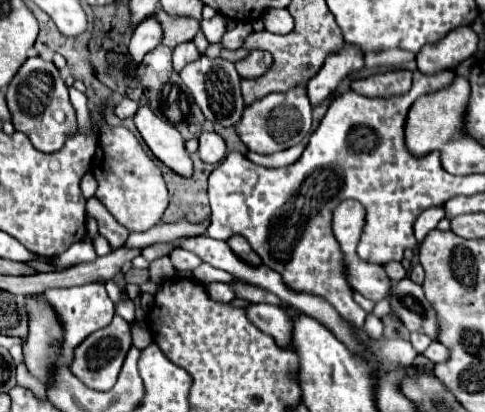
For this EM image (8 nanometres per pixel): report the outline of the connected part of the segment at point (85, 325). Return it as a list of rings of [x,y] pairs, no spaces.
[[[87,283],[81,287],[67,287],[67,289],[45,289],[41,293],[57,311],[61,317],[61,323],[65,327],[65,339],[63,339],[63,355],[67,363],[71,363],[73,349],[93,331],[105,327],[105,323],[111,323],[113,319],[113,301],[109,299],[103,283]]]

